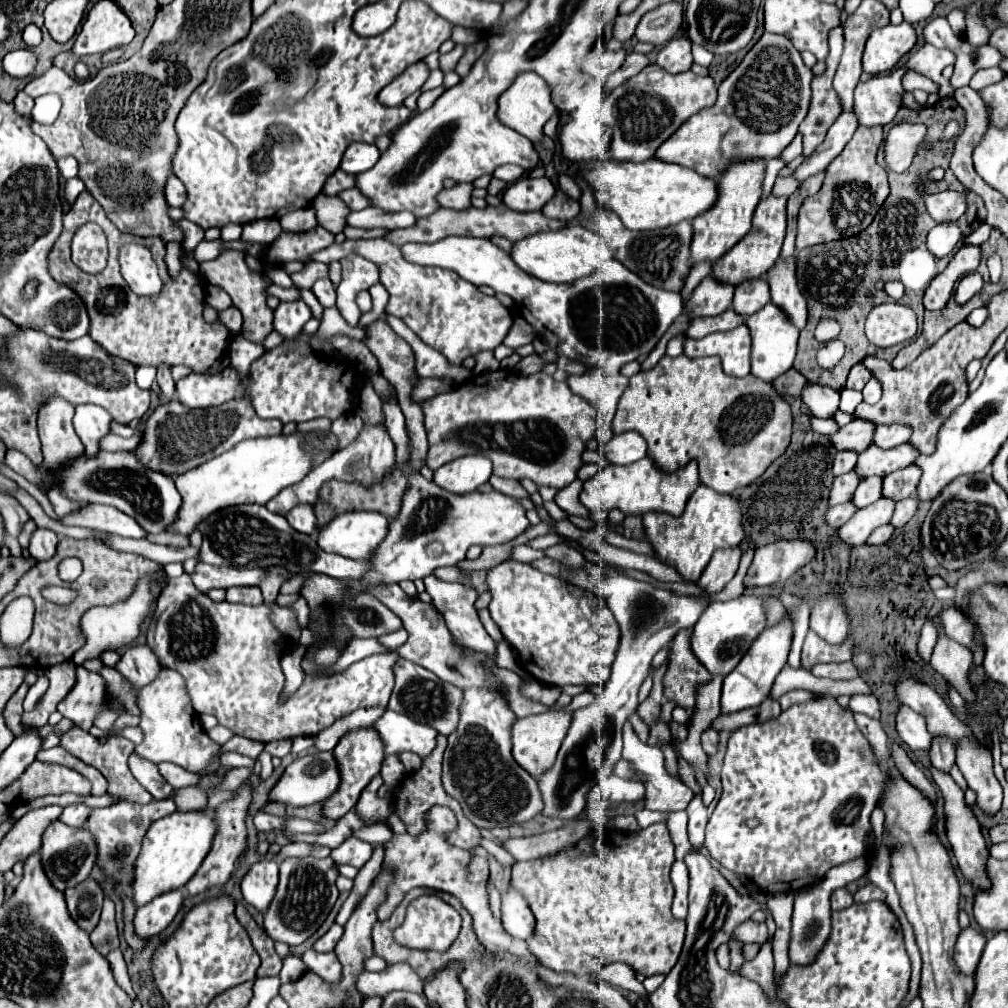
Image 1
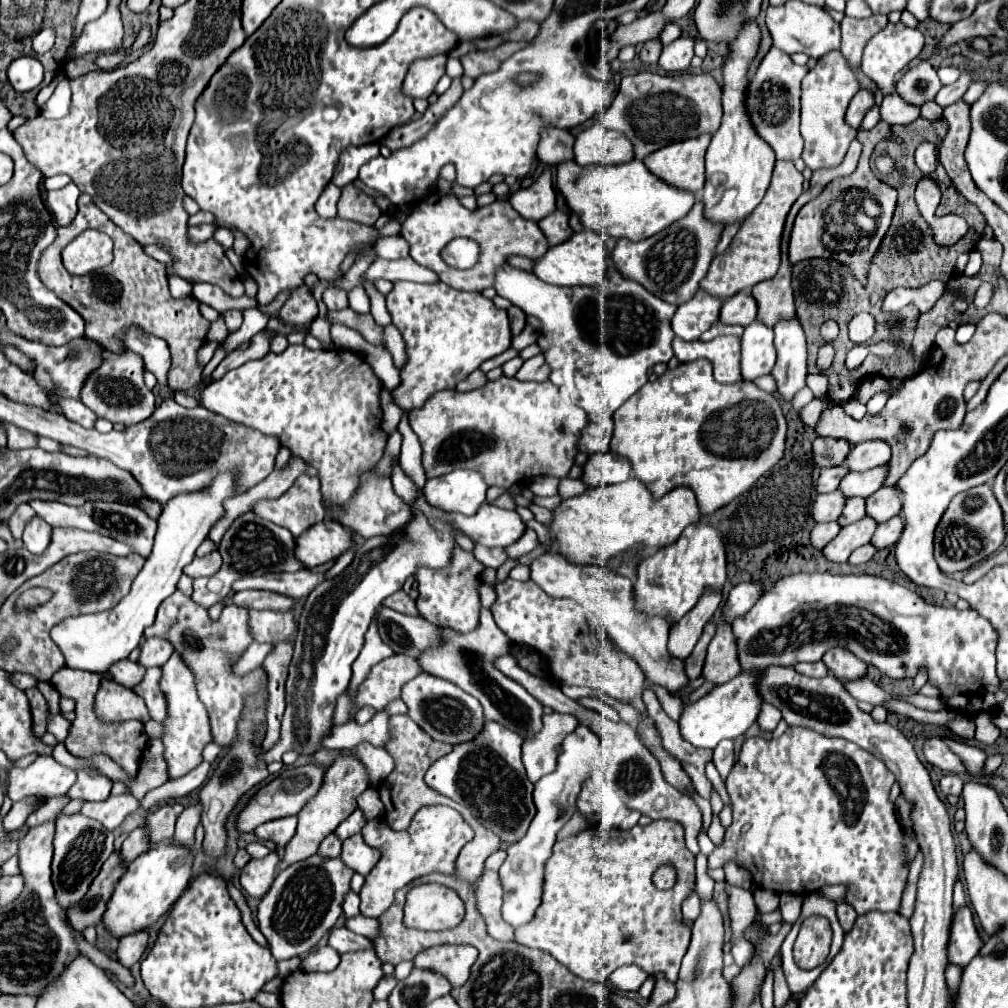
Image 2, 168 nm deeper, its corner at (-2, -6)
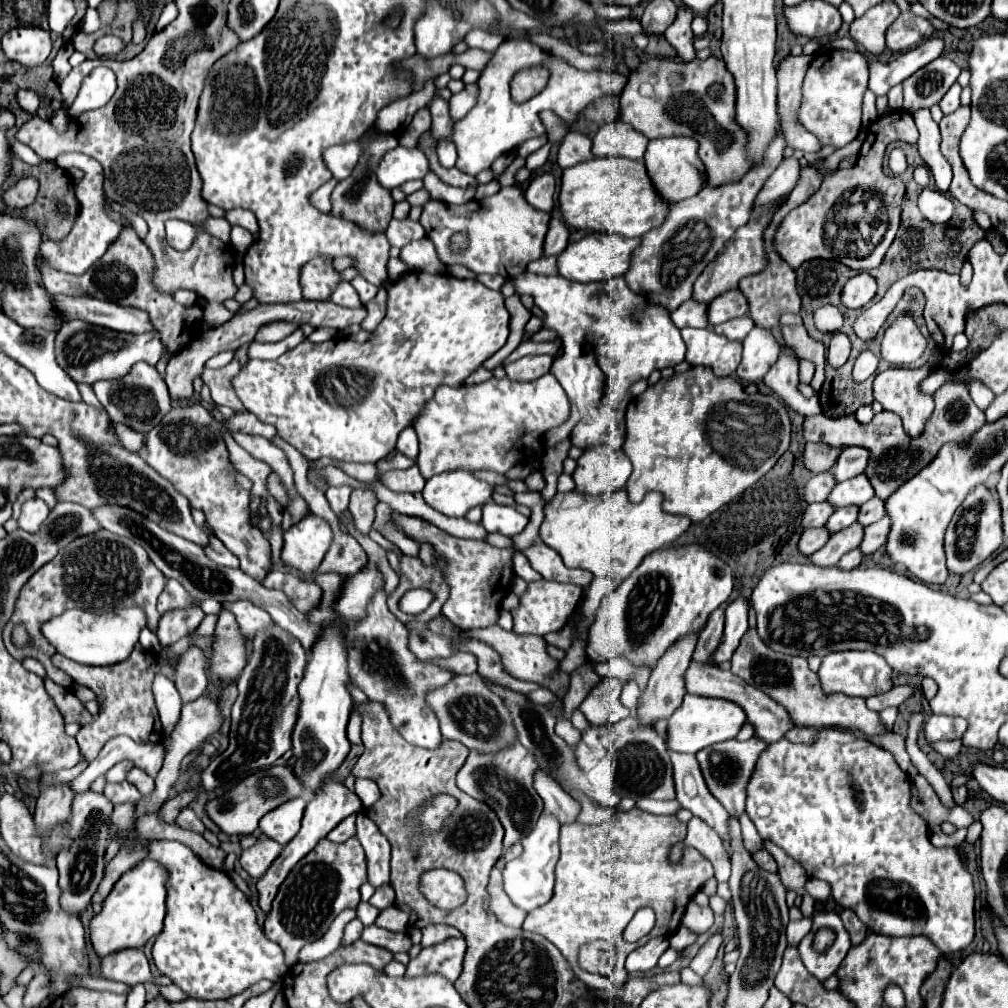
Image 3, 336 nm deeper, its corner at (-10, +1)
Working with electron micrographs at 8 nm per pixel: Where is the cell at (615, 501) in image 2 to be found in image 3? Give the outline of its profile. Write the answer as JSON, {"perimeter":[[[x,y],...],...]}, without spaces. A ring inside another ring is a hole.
{"perimeter":[[[624,489],[598,497],[570,491],[556,493],[544,505],[540,539],[560,553],[566,567],[580,567],[594,577],[608,577],[614,585],[620,585],[646,555],[672,545],[688,525],[688,517],[662,511],[660,493],[646,493],[642,503],[634,505]]]}

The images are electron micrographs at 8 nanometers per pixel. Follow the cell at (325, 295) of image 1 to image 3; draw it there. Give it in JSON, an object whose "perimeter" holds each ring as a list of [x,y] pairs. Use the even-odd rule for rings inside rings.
{"perimeter":[[[342,281],[342,283],[336,287],[336,291],[332,293],[330,299],[332,299],[336,305],[348,307],[348,309],[358,309],[358,307],[362,305],[360,299],[358,299],[356,289],[354,289],[350,283],[346,283],[346,281]]]}

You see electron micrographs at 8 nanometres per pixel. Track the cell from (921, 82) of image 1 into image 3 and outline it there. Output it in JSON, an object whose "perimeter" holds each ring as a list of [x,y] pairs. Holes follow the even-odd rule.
{"perimeter":[[[938,57],[926,67],[918,69],[902,83],[904,111],[916,113],[922,107],[936,105],[946,95],[946,91],[956,83],[958,75],[960,67],[946,57]]]}

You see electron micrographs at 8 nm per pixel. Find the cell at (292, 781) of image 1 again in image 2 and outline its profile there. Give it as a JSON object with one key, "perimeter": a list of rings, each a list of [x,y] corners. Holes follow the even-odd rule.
{"perimeter":[[[304,764],[304,766],[288,766],[278,778],[274,778],[270,784],[266,784],[264,788],[260,788],[256,792],[256,796],[250,800],[250,804],[240,812],[238,816],[238,830],[240,832],[252,832],[256,826],[270,822],[270,820],[278,820],[278,818],[286,818],[286,816],[296,816],[312,796],[316,796],[316,792],[322,788],[324,782],[324,768],[316,766],[316,764]]]}

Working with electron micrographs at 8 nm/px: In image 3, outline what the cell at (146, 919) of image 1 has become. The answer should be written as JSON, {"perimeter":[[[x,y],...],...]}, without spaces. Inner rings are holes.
{"perimeter":[[[124,949],[104,957],[100,961],[100,973],[104,979],[120,981],[126,985],[154,981],[154,977],[150,975],[148,959],[142,949]]]}

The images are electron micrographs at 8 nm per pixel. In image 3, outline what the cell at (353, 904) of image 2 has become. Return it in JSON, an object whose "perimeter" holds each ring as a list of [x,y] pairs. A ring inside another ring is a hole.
{"perimeter":[[[360,903],[358,905],[358,919],[368,927],[368,925],[374,925],[376,917],[380,915],[380,909],[372,907],[370,903]]]}

